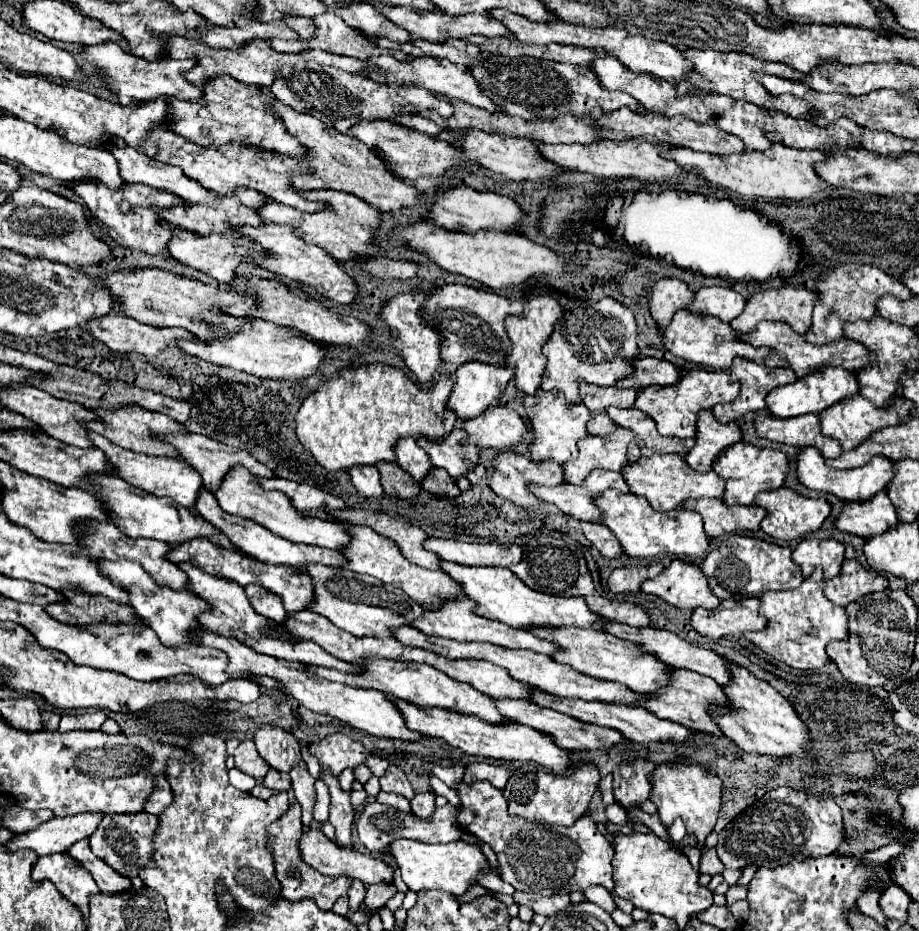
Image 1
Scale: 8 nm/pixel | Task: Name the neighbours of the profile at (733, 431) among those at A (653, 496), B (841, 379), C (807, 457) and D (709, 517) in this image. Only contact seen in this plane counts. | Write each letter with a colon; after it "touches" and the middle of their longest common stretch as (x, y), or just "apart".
A: touches (692, 468)
B: apart
C: apart
D: apart

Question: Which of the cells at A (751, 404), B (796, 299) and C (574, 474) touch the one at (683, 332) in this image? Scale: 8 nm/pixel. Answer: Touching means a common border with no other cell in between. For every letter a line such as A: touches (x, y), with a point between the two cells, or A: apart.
A: touches (744, 358)
B: touches (732, 328)
C: apart

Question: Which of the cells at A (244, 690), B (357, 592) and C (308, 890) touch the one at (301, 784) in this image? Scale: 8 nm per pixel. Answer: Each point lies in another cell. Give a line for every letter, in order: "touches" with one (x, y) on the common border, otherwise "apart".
A: apart
B: apart
C: touches (300, 812)

